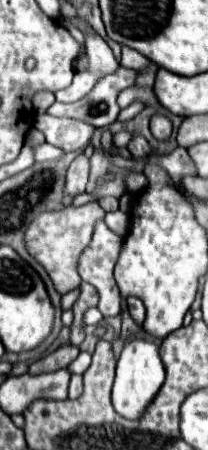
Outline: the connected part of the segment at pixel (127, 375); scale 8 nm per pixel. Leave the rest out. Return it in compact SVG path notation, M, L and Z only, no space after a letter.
M130 338L124 344L124 350L116 366L116 380L112 388L112 404L116 412L130 420L140 418L146 406L156 396L156 392L160 390L162 382L164 382L164 364L160 360L160 346L146 338Z

